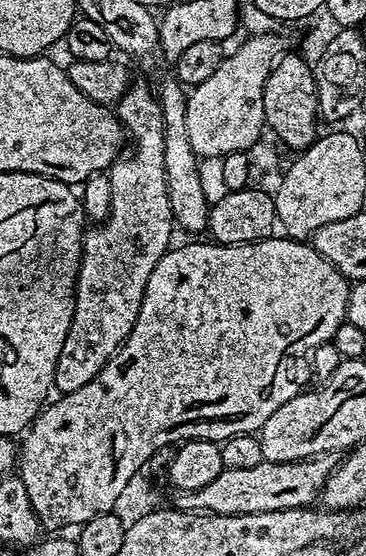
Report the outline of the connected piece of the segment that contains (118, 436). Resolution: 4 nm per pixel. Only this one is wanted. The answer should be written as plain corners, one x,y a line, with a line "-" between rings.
273,235
263,241
254,241
251,245
207,244
180,245
177,249
175,246
169,248
168,252
162,255
162,259
158,259
154,271
150,271
150,279
146,283
138,319
128,338
116,350
116,354
105,363
102,371
98,371
93,381
73,393
57,396
56,402
53,400
51,404
41,409
36,420
23,434
24,442
21,440
18,445
18,476
26,485
30,503
41,526
79,527
98,515
113,512
119,495
126,488
127,481
145,468
147,460
156,448
166,444
175,446
186,441
219,443
239,433
255,434
266,423
266,419
270,419
270,415
274,415
274,411
282,407
282,403
294,399
309,384
309,354
314,347
331,341
334,331
338,331
338,327
348,316
349,282
322,254
316,252
311,244
300,239

